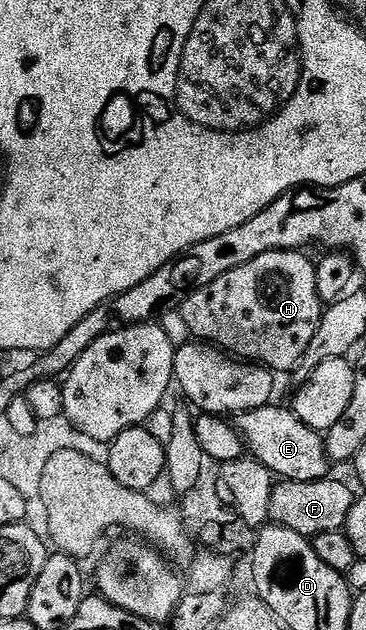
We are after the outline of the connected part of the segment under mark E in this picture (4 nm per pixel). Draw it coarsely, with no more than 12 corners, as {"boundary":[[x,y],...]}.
{"boundary":[[288,405],[236,415],[244,449],[286,482],[330,477],[322,431]]}

